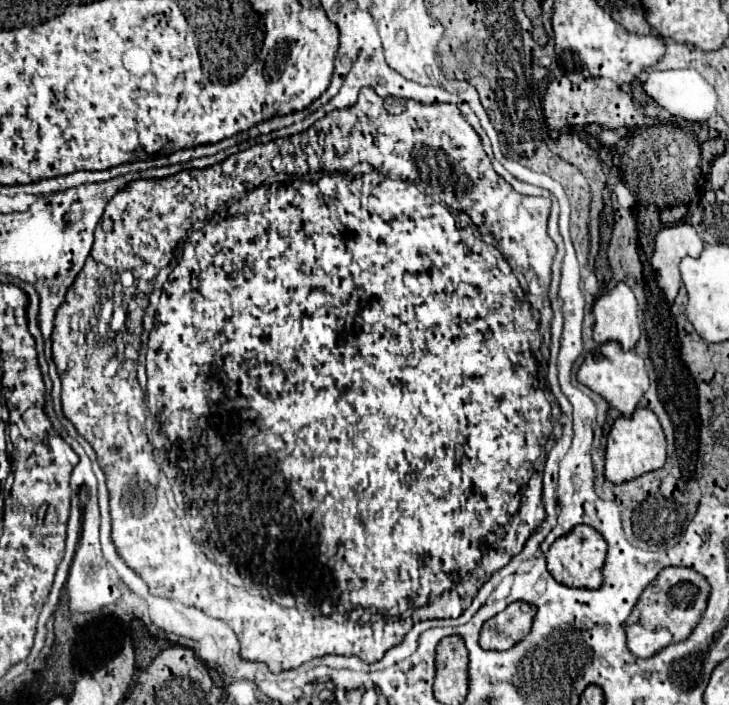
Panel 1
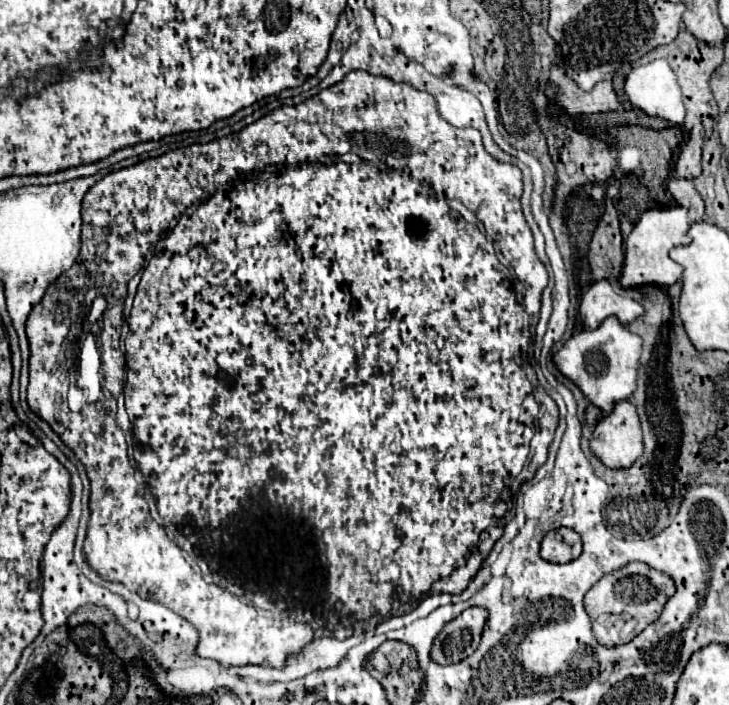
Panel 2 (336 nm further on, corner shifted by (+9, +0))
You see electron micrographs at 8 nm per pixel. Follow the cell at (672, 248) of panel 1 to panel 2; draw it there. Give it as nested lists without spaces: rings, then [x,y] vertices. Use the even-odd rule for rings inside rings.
[[[683,207],[645,211],[625,241],[625,265],[623,265],[621,285],[623,287],[641,287],[641,285],[671,287],[673,283],[677,283],[677,279],[683,275],[683,267],[669,259],[669,251],[673,247],[683,247],[689,243],[687,237],[689,227],[691,223],[687,217],[687,209]]]

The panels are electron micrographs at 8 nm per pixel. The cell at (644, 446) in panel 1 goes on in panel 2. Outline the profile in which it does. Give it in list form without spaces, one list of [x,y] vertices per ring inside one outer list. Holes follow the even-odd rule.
[[[621,401],[597,423],[591,451],[609,469],[631,467],[643,455],[643,435],[635,405]]]

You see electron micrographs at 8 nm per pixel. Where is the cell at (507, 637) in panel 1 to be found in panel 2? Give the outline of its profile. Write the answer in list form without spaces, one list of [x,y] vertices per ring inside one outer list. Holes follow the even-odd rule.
[[[469,607],[457,619],[445,625],[445,629],[437,635],[433,643],[431,657],[441,665],[451,665],[467,659],[475,653],[481,633],[487,625],[487,609],[483,607]]]

